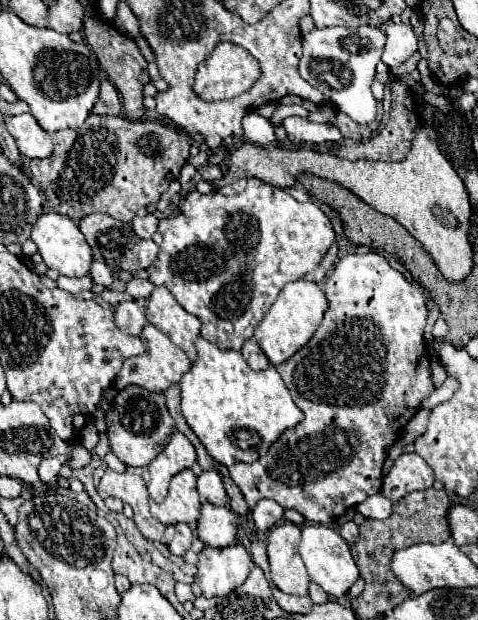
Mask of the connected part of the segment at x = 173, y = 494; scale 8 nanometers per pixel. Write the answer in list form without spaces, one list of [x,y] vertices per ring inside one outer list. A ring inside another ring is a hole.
[[[191,469],[177,473],[171,479],[167,499],[163,503],[151,503],[151,515],[165,525],[195,523],[199,519],[201,507],[195,481],[197,477]]]

